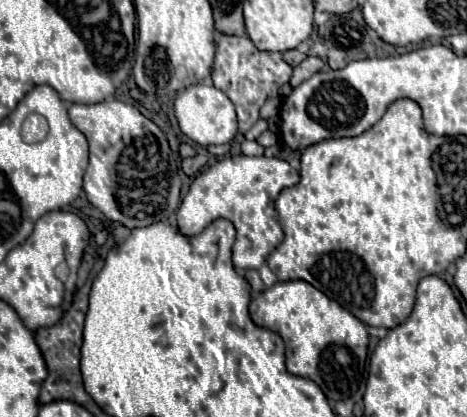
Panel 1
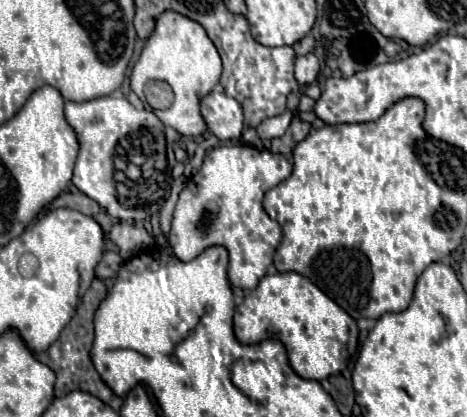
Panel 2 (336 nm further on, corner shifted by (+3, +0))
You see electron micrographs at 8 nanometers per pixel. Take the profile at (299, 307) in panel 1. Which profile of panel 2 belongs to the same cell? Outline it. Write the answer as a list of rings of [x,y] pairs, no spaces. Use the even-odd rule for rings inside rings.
[[[292,271],[260,279],[258,287],[246,295],[234,313],[234,335],[242,345],[256,345],[264,339],[282,341],[292,369],[300,377],[314,381],[342,373],[358,349],[356,321],[310,279]]]

